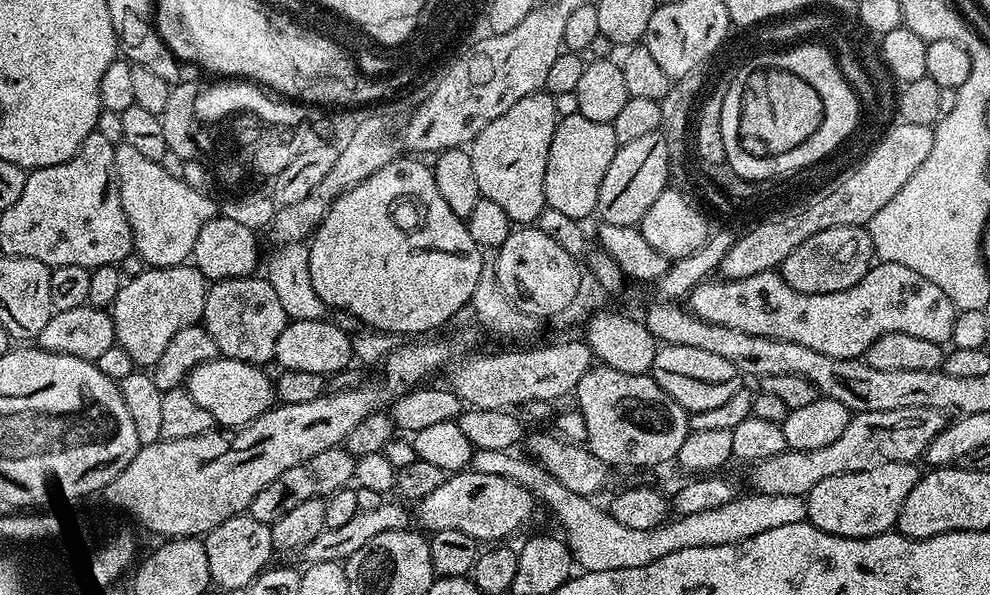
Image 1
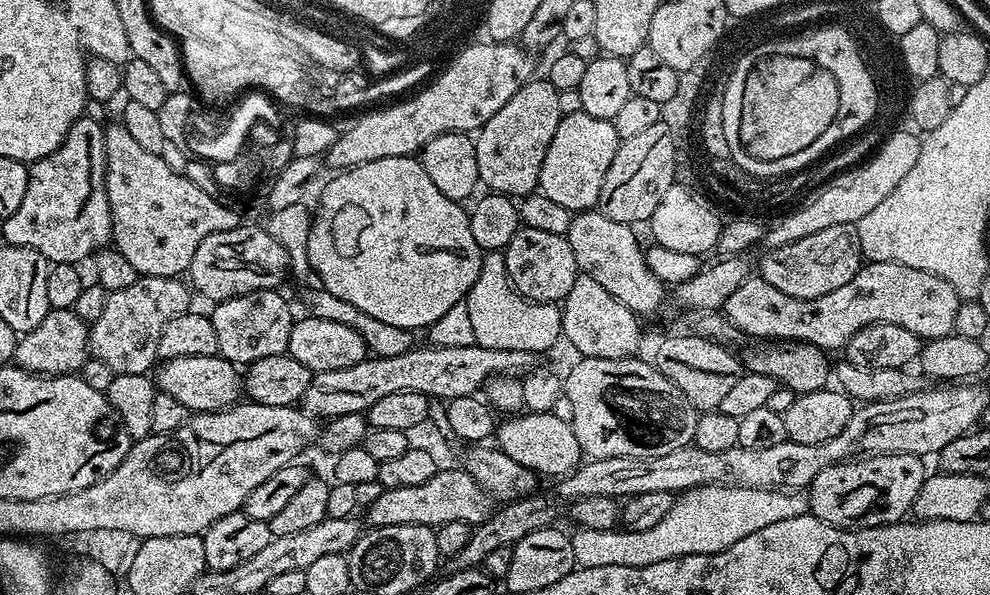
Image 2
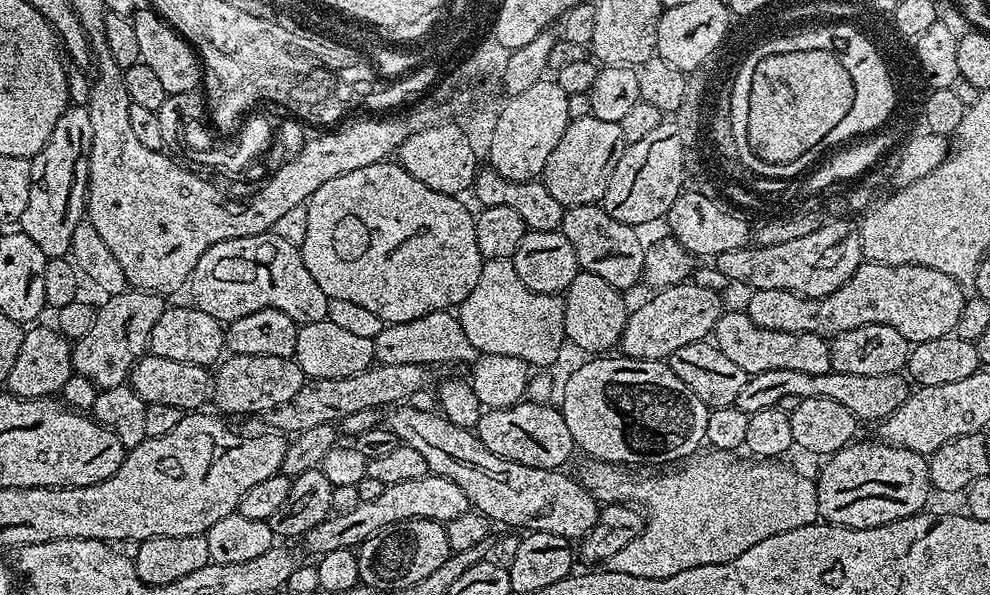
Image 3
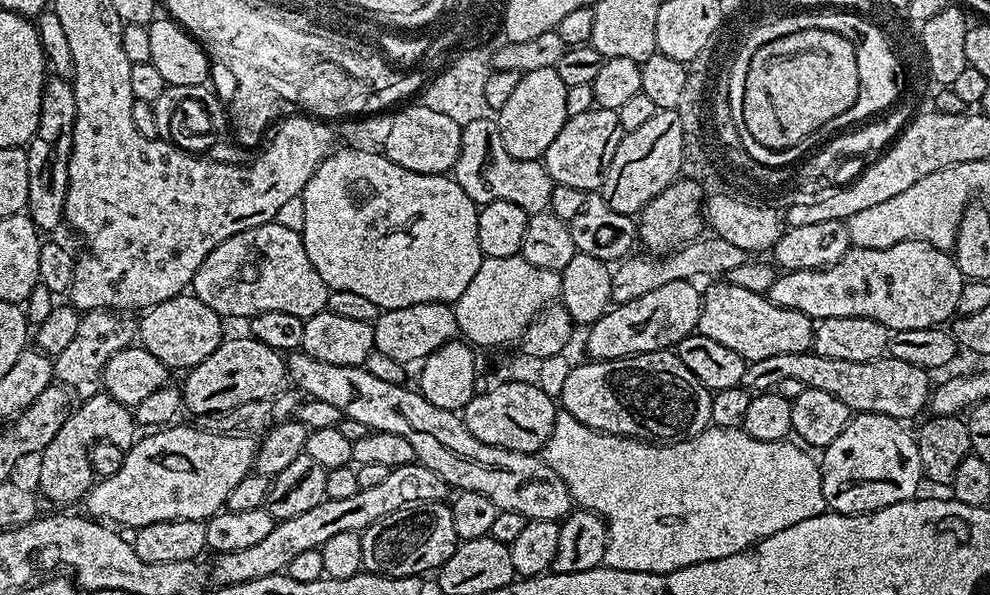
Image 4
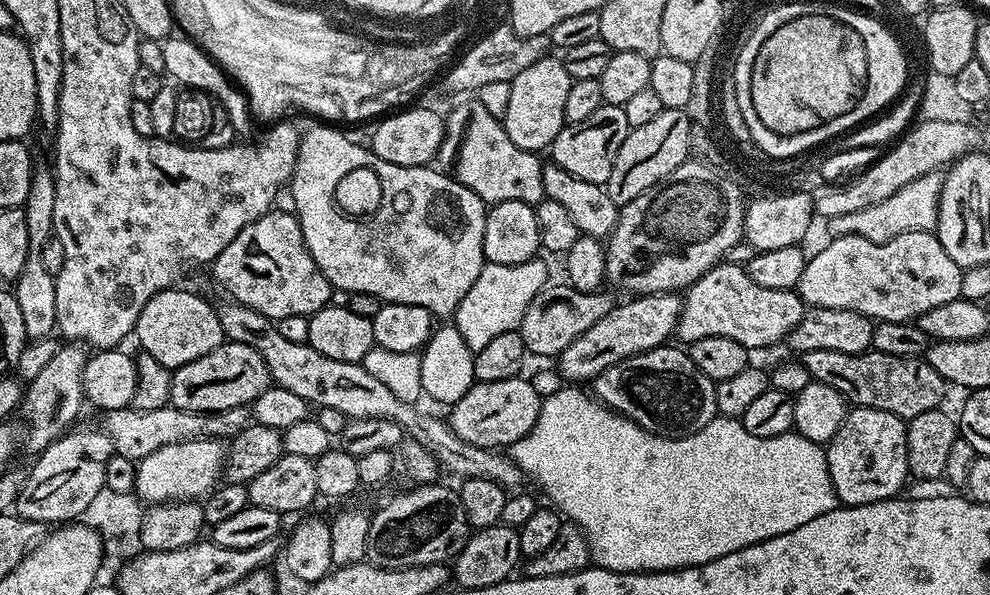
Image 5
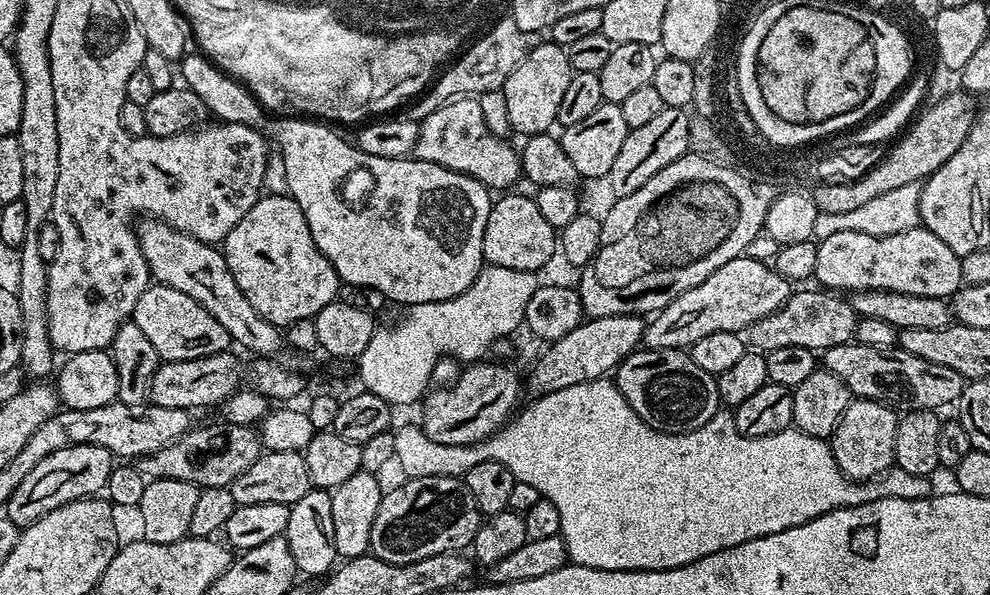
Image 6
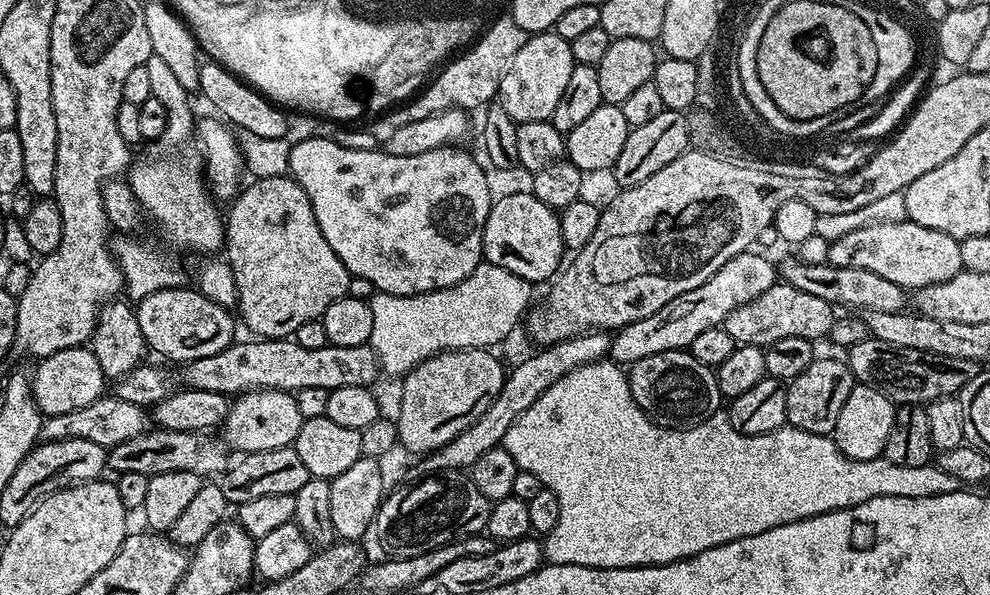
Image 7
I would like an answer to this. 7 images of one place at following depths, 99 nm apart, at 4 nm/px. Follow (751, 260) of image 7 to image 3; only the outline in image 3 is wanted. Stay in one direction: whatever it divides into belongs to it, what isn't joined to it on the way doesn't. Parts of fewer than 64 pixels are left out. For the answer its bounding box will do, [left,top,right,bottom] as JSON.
[714,311,831,374]

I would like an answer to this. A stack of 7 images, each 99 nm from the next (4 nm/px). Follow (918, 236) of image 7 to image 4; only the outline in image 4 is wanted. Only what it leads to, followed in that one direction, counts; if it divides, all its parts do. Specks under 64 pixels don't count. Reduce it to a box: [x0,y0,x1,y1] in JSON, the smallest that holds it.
[766,240,966,333]

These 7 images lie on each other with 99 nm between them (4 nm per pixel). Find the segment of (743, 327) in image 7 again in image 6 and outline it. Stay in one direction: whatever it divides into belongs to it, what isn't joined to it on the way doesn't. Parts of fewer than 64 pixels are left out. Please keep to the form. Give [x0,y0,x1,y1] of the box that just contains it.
[746,290,857,354]

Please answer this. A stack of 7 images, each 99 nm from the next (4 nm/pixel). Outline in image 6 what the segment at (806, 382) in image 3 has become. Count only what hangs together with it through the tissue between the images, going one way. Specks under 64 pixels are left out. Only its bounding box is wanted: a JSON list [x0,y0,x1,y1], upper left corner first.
[822,342,966,410]

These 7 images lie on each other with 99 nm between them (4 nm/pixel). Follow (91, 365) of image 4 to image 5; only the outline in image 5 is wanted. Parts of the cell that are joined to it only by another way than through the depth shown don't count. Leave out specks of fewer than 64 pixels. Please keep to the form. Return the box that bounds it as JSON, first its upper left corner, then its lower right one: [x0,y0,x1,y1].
[18,342,89,454]

